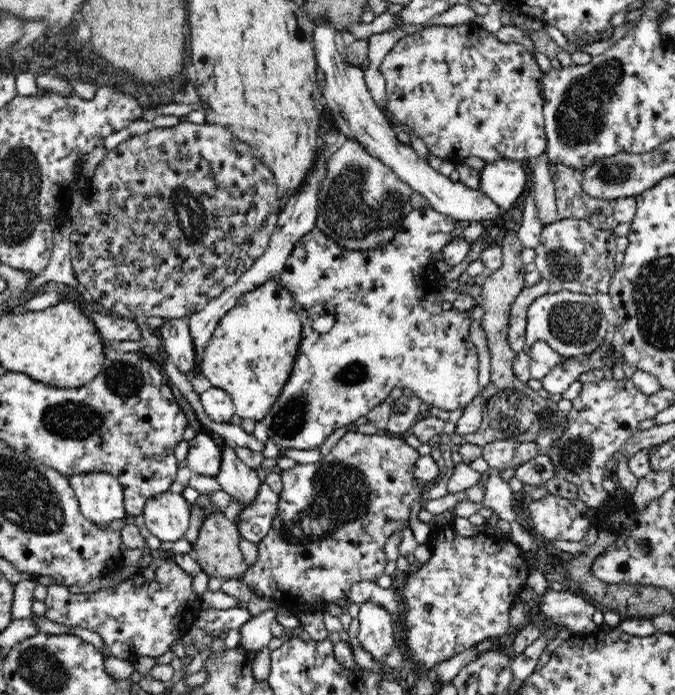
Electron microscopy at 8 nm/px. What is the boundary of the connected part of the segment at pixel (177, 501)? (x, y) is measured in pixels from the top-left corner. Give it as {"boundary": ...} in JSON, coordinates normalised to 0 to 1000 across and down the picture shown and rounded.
{"boundary":[[[246,706],[221,717],[210,741],[227,771],[239,780],[261,780],[280,763],[283,728],[270,711]]]}

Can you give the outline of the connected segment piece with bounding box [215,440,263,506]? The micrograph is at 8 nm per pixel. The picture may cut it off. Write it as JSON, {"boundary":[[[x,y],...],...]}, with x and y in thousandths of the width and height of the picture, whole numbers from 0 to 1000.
{"boundary":[[[335,633],[327,642],[327,652],[329,665],[319,689],[344,719],[353,719],[359,728],[369,727],[381,715],[390,689],[382,686],[381,675],[370,673],[353,659],[347,643]]]}

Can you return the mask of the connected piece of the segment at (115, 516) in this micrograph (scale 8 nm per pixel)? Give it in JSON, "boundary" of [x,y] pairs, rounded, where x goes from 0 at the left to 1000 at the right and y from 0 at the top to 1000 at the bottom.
{"boundary":[[[142,678],[98,686],[127,747],[151,760],[190,741],[181,698],[166,681]]]}

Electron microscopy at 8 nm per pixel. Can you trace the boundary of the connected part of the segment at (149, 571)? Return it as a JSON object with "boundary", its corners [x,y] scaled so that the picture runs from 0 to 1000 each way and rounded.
{"boundary":[[[241,801],[228,804],[221,816],[206,816],[187,835],[161,846],[145,847],[136,853],[108,855],[99,845],[87,839],[71,843],[67,860],[67,888],[99,901],[119,901],[145,909],[156,924],[154,947],[170,944],[197,954],[206,944],[222,944],[233,948],[253,934],[261,917],[276,912],[289,898],[293,882],[299,878],[293,855],[284,850],[284,835],[256,806]]]}

